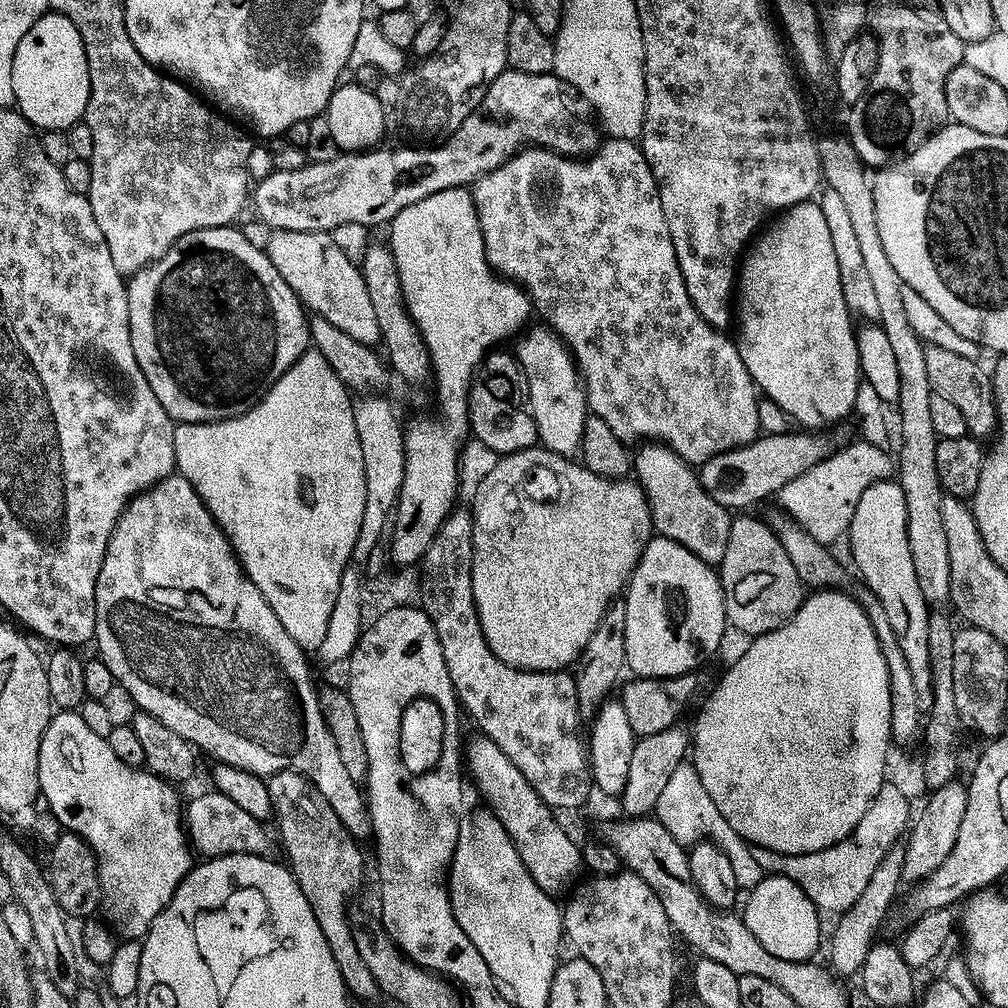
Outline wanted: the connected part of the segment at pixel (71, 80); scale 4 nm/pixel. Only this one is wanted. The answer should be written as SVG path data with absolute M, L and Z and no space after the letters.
M54 11L39 16L34 26L22 34L14 50L12 99L15 107L37 129L67 130L81 123L89 94L86 50L74 22Z

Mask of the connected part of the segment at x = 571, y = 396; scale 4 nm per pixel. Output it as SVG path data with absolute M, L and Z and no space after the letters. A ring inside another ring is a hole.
M547 326L539 327L529 327L515 341L515 363L522 369L522 376L524 372L525 378L528 379L526 408L532 413L536 423L539 443L560 456L572 458L579 453L584 437L584 424L590 415L584 381L580 378L572 353L564 345L560 335Z

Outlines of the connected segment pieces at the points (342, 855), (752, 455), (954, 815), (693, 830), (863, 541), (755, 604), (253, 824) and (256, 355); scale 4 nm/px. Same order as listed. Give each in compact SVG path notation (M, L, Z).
M279 772L267 777L268 793L271 796L274 821L280 827L280 840L284 843L284 852L288 855L287 867L295 876L302 894L306 894L306 902L310 902L310 910L314 910L314 918L318 926L322 926L322 934L330 946L330 954L334 954L334 962L338 962L338 970L344 979L344 986L353 997L360 1000L372 1000L381 995L380 987L374 982L374 974L366 970L366 962L362 962L362 954L358 954L358 946L354 944L352 921L348 912L348 899L360 888L364 880L364 856L360 853L361 845L346 830L338 814L326 802L322 793L311 784L301 772Z
M791 430L776 435L761 434L741 448L731 448L711 456L707 462L699 465L698 475L714 502L729 510L748 510L751 504L767 496L775 497L786 482L808 472L829 452L830 447L824 434L813 434L808 430Z
M959 779L952 780L946 786L935 789L929 796L932 797L925 802L924 809L917 816L915 813L906 838L908 844L904 848L902 866L902 877L905 881L919 882L934 874L934 870L938 870L938 866L942 866L942 862L950 858L950 850L954 850L954 842L958 842L958 830L962 830L962 818L966 815L968 802L967 783Z
M683 762L674 770L670 782L666 783L662 794L658 797L654 816L682 845L691 846L705 838L710 838L712 843L717 844L730 858L734 866L734 878L738 878L738 886L741 890L750 890L764 880L766 873L762 870L762 866L758 866L758 862L754 862L748 841L743 840L733 830L730 822L726 822L726 818L722 818L718 806L714 806L710 794L706 794L706 786L702 786L695 764Z
M889 478L874 482L858 498L858 506L852 515L852 521L846 533L846 540L852 543L852 560L860 571L863 583L882 602L882 610L886 610L886 618L890 618L890 626L898 638L898 646L902 646L902 654L906 657L906 666L910 666L910 674L914 678L914 690L918 693L918 706L926 710L932 705L932 679L930 678L930 630L928 618L930 605L922 598L922 590L918 586L918 578L914 574L914 558L910 558L910 542L906 534L906 498L895 479Z
M740 514L733 519L718 575L724 591L725 621L745 632L748 638L755 638L781 628L800 609L806 585L798 570L794 570L794 562L790 562L790 554L786 554L779 535L758 517L748 515L752 514Z
M207 790L201 796L196 796L192 801L187 801L182 812L182 823L186 829L186 835L191 847L201 857L233 856L234 854L246 854L247 856L263 856L269 850L268 836L264 833L265 825L256 820L242 806L230 802L226 794L215 790Z
M225 226L223 228L199 228L190 234L186 234L182 239L177 240L176 244L166 250L166 254L162 254L159 260L148 265L146 268L139 268L138 271L131 273L130 279L126 284L128 290L128 321L130 322L130 346L134 346L134 358L138 358L138 366L142 370L142 374L146 378L146 382L150 382L150 390L154 390L154 398L158 398L158 402L162 402L162 410L166 410L166 414L174 422L182 424L216 424L219 420L230 420L234 416L240 416L244 412L249 412L258 401L267 394L274 386L274 382L278 382L278 378L282 378L282 374L297 360L303 352L309 351L310 348L310 320L306 315L306 309L300 303L300 299L294 294L294 290L290 290L290 286L286 282L286 278L282 278L282 274L278 274L278 270L274 266L274 262L270 262L267 251L263 247L260 248L256 244L251 244L242 233L236 229L236 226Z

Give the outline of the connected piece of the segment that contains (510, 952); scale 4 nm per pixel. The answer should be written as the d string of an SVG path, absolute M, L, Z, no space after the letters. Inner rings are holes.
M487 810L472 812L460 822L460 833L456 849L452 855L452 866L446 877L448 896L452 899L454 918L462 930L466 930L466 938L478 946L478 954L486 958L486 966L490 966L492 975L497 979L510 977L516 964L552 964L557 963L556 955L562 944L562 908L548 893L543 892L530 878L530 870L522 862L510 834L498 822L498 818Z

